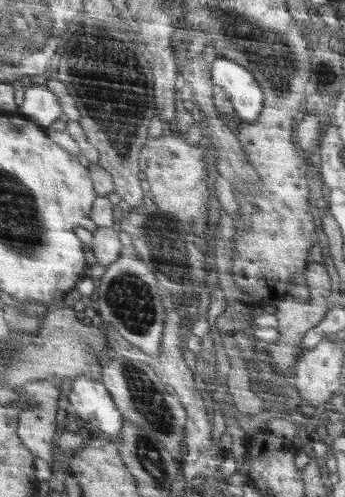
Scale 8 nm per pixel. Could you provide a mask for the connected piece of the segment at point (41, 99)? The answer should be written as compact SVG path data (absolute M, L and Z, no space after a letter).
M47 84L29 85L26 88L20 112L47 129L58 126L59 117L64 113L59 96Z

